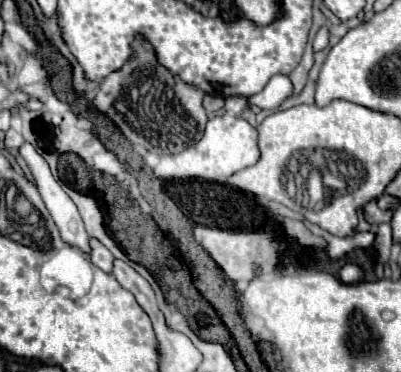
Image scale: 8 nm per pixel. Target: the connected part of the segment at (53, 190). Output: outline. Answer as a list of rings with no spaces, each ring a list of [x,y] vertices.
[[[24,143],[20,147],[20,157],[26,161],[28,169],[34,175],[34,183],[48,207],[48,211],[52,213],[54,223],[60,229],[62,239],[68,245],[74,245],[82,251],[90,251],[88,245],[88,233],[84,229],[84,223],[80,219],[78,207],[74,205],[74,201],[66,195],[66,191],[62,189],[62,185],[52,177],[50,167],[46,163],[46,159],[36,151],[36,147],[32,143]]]

